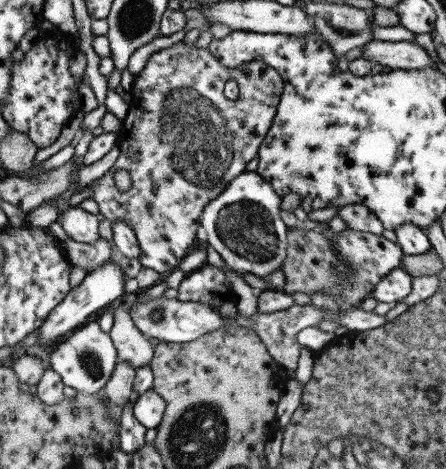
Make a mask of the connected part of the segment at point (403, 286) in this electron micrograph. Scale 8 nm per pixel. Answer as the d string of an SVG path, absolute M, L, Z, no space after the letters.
M398 267L376 284L371 296L376 298L376 302L400 303L412 290L412 281L413 277L404 268Z

